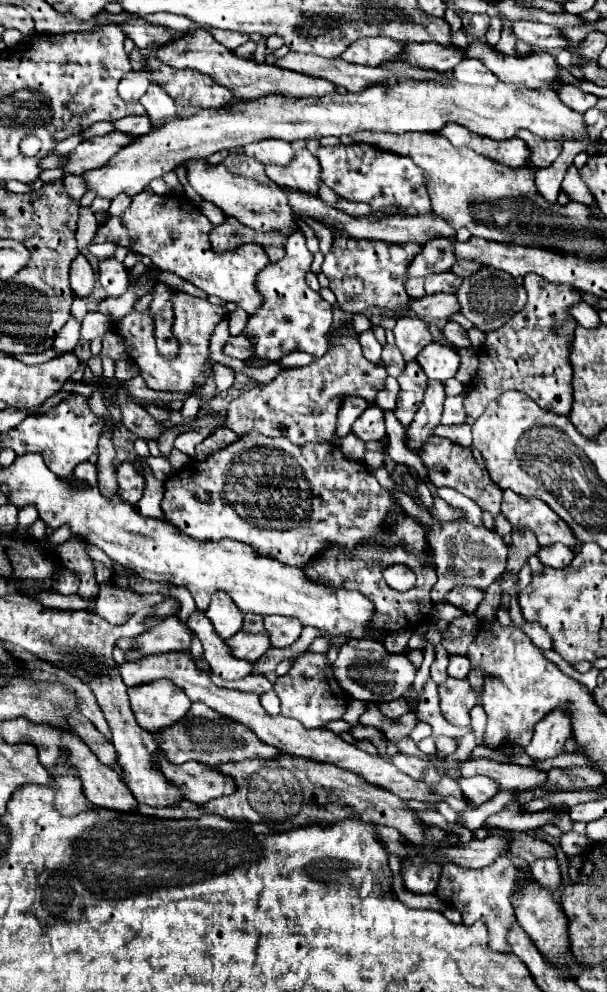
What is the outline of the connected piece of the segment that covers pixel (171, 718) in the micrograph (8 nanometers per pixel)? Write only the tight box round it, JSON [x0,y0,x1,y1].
[128,679,192,733]

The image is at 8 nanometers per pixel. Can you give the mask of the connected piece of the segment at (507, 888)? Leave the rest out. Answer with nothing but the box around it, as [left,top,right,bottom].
[436,857,520,953]

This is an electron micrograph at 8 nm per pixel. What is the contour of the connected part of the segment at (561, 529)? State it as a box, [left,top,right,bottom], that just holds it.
[504,491,576,547]

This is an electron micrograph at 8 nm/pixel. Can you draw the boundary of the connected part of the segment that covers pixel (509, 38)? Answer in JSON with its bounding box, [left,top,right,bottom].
[494,33,520,55]

